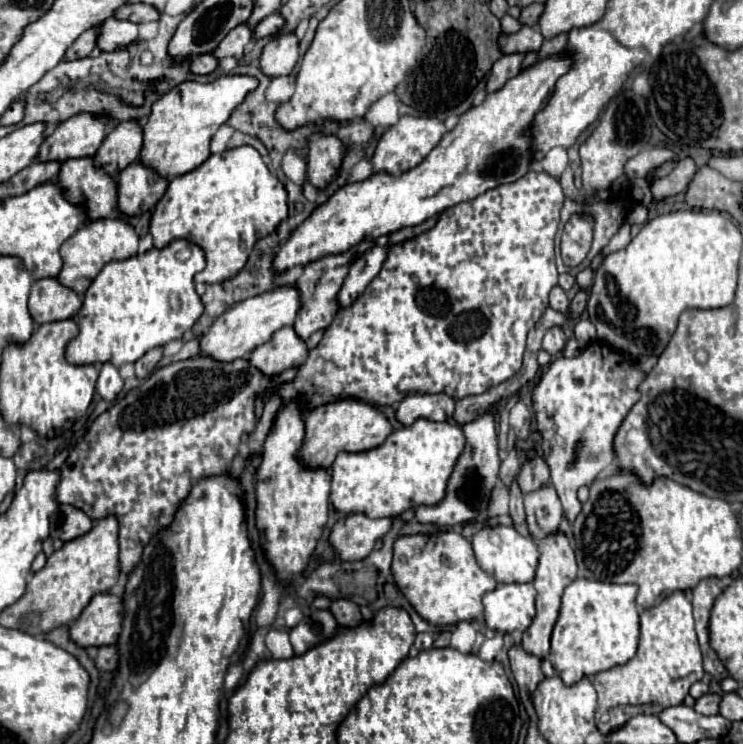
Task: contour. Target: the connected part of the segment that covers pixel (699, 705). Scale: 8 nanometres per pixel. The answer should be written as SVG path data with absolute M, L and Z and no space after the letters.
M704 694L702 698L696 700L694 710L704 716L714 716L714 714L718 714L718 702L720 702L718 694Z

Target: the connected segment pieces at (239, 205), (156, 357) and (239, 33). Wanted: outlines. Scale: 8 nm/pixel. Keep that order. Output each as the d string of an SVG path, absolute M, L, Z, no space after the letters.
M238 146L224 154L212 154L204 164L176 176L150 220L154 246L168 246L176 238L186 238L206 252L206 268L196 282L214 284L234 276L244 264L258 238L268 236L288 218L288 192L268 170L260 152L252 146Z
M152 348L152 350L148 350L134 366L136 366L136 376L138 378L148 378L154 370L156 370L156 366L158 366L158 362L160 362L160 358L162 358L162 352L164 352L164 348Z
M246 24L236 26L234 30L230 30L230 34L218 44L218 50L214 50L212 54L218 60L222 60L224 56L232 56L232 58L240 60L242 58L242 50L244 50L244 46L250 40L252 40L252 30Z

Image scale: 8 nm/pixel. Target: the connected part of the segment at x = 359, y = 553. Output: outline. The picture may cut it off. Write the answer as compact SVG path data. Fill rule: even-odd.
M348 514L338 520L330 534L330 544L340 550L342 560L366 558L376 540L386 536L392 528L392 518L368 518L366 514Z

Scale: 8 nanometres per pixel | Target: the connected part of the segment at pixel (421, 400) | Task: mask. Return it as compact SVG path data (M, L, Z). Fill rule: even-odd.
M412 394L400 402L396 418L404 426L410 426L418 418L430 422L446 422L452 416L452 412L454 412L454 398L446 394Z

